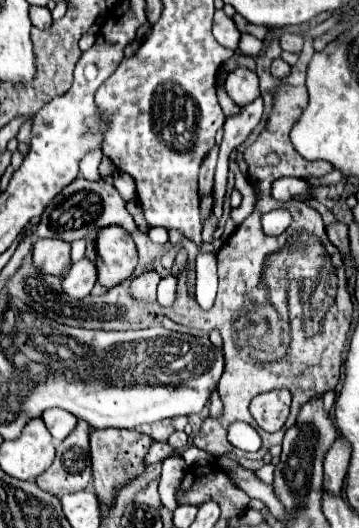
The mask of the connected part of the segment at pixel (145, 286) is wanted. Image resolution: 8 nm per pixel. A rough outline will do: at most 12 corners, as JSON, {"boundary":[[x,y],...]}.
{"boundary":[[144,272],[130,282],[130,296],[156,302],[160,274]]}

